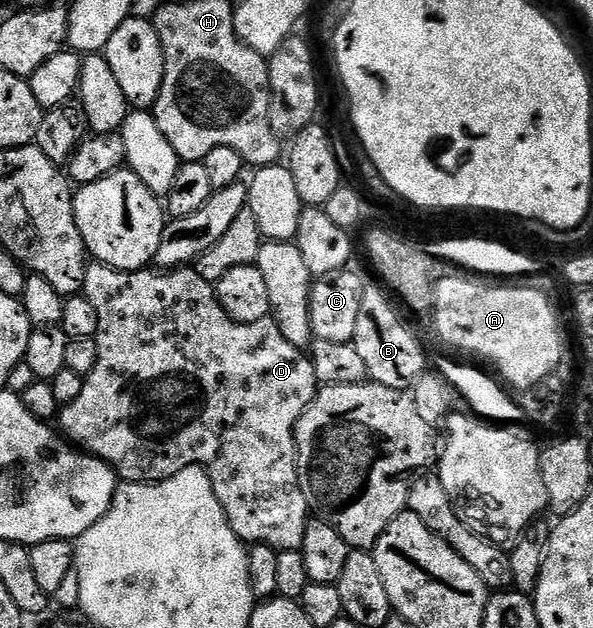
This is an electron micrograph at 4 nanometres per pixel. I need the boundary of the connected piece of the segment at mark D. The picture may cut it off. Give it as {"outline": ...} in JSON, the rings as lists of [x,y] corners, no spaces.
{"outline":[[[90,261],[85,268],[85,289],[83,297],[95,304],[99,316],[97,325],[97,363],[90,374],[84,375],[83,392],[75,400],[64,403],[59,410],[59,430],[74,447],[84,453],[101,458],[108,464],[118,479],[125,482],[161,482],[171,472],[188,466],[200,466],[209,475],[215,488],[215,496],[227,516],[234,532],[246,544],[264,544],[274,548],[296,550],[301,544],[303,518],[297,514],[288,514],[285,510],[269,511],[269,482],[297,481],[297,421],[299,416],[311,404],[317,394],[319,383],[315,376],[312,357],[302,347],[291,344],[283,332],[279,332],[272,317],[251,324],[231,320],[225,309],[219,304],[214,283],[203,280],[196,268],[178,268],[162,272],[157,268],[143,270],[116,270],[104,262]]]}

